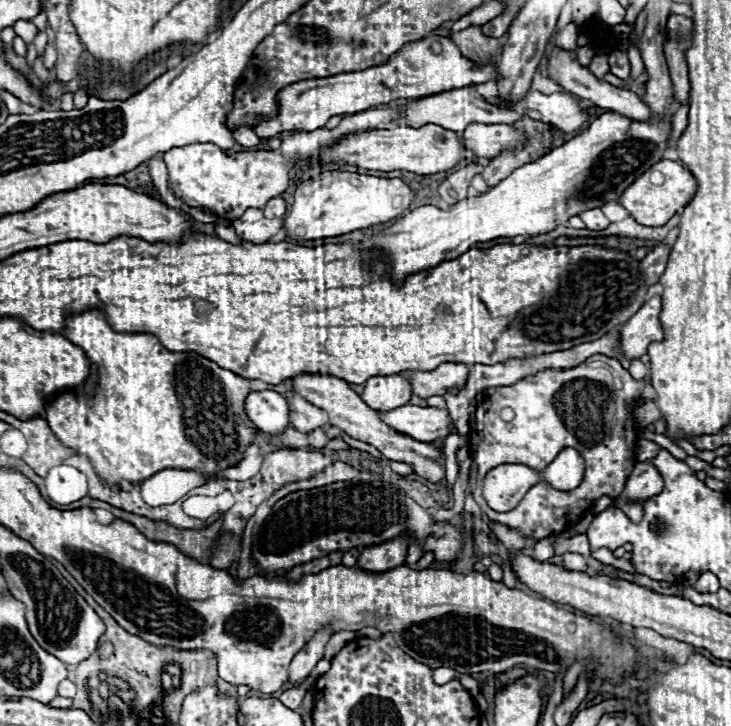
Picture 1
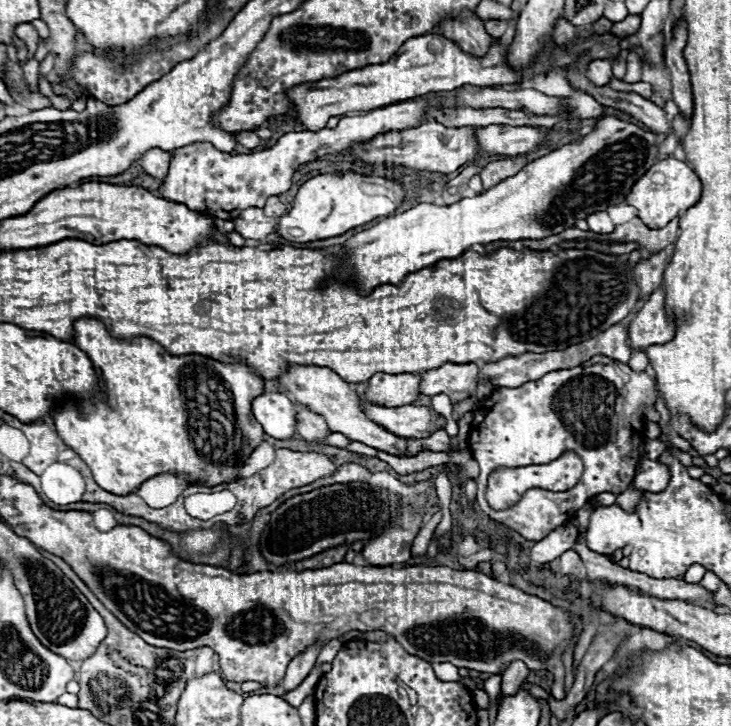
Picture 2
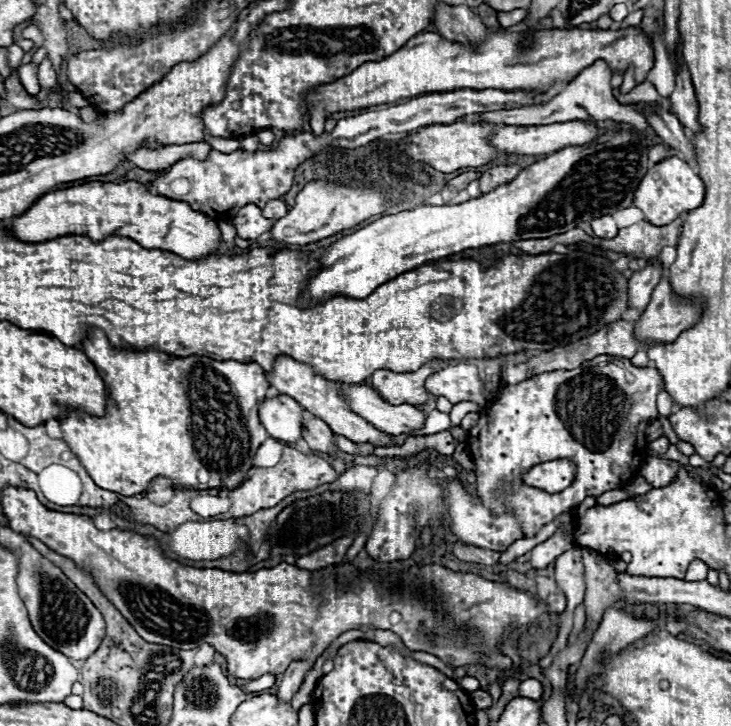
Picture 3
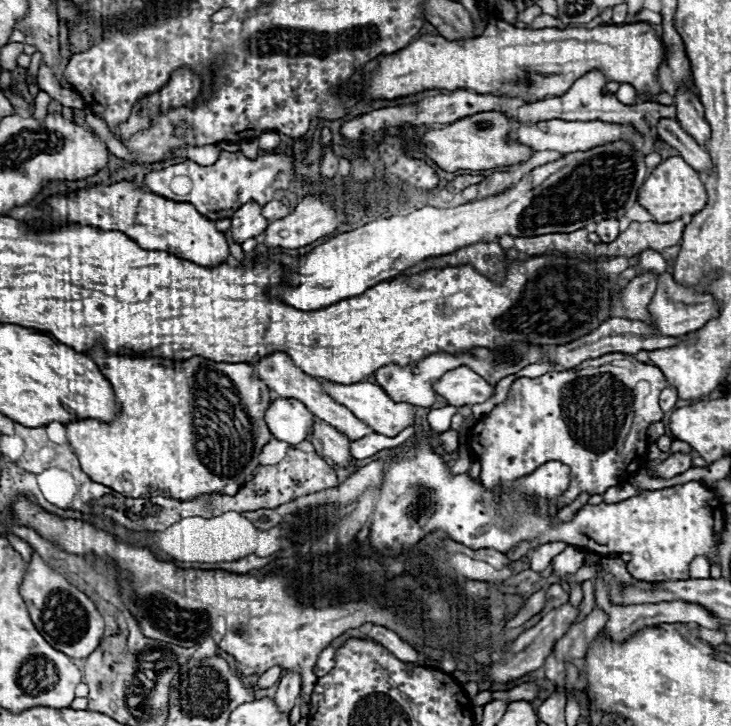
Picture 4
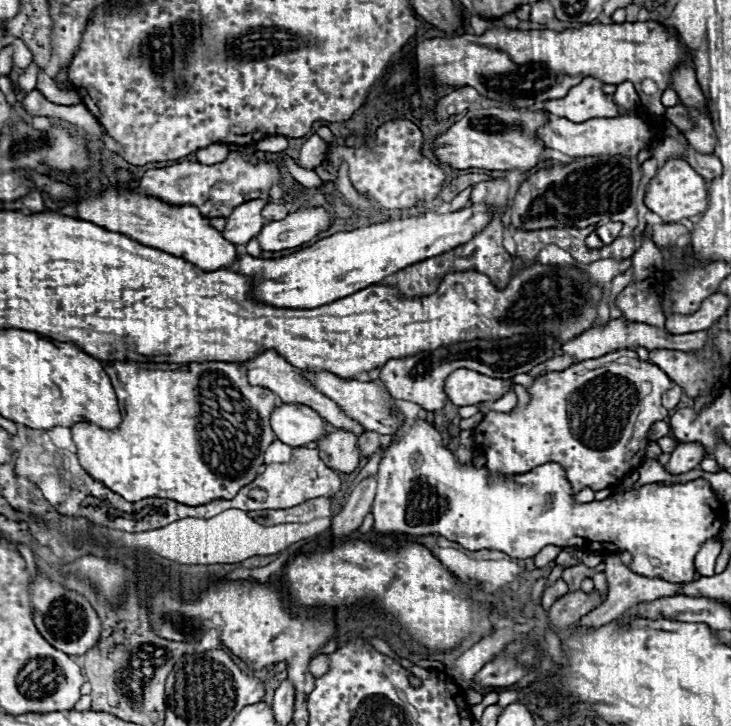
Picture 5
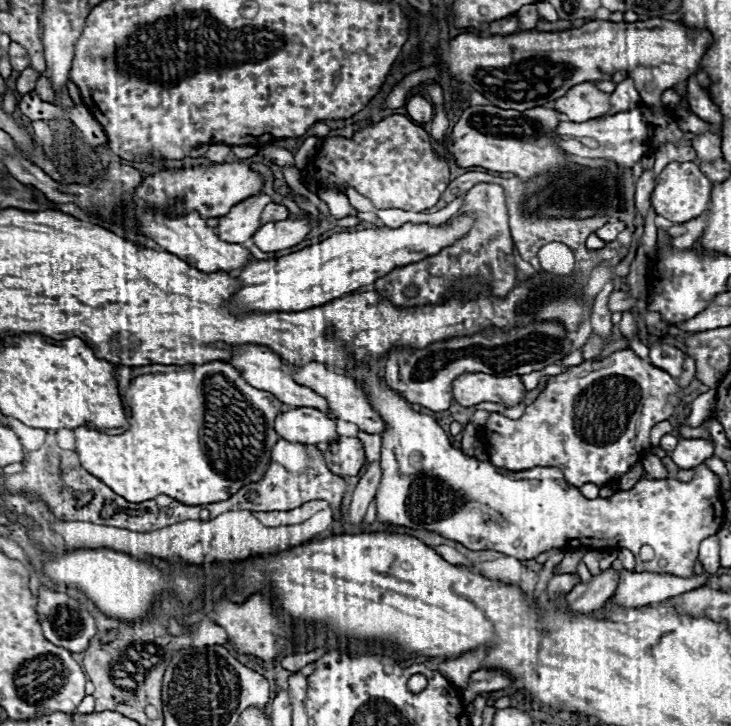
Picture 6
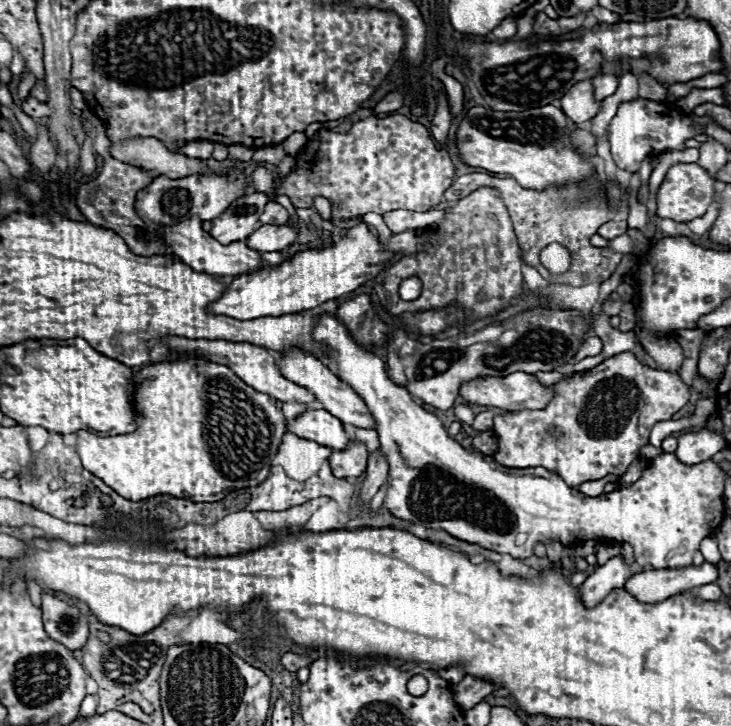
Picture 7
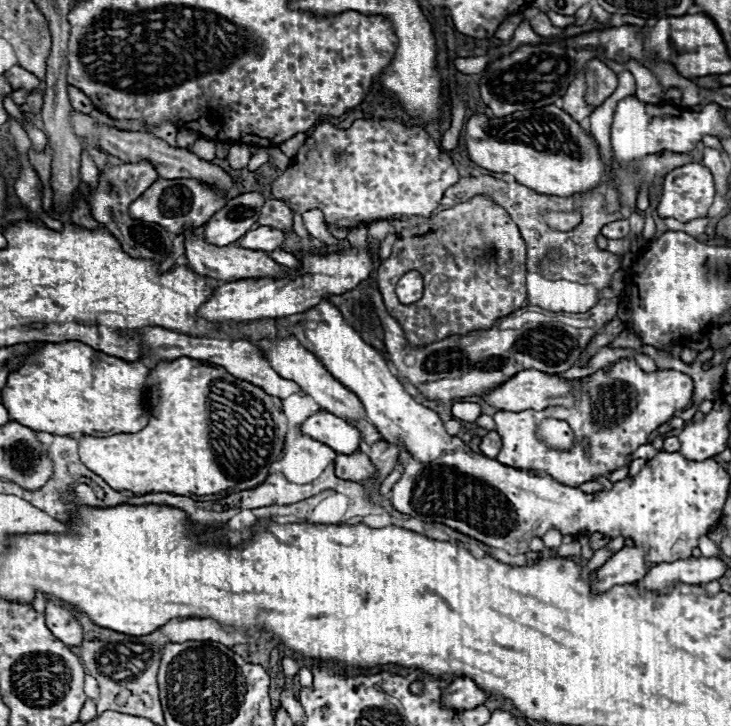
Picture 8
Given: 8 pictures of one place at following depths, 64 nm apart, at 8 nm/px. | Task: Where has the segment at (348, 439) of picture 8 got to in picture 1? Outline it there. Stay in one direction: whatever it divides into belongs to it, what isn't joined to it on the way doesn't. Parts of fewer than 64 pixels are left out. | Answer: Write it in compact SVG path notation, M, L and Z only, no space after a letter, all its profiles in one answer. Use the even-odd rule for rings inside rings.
M274 390L250 392L244 408L248 418L260 432L280 434L290 426L290 408L280 392Z

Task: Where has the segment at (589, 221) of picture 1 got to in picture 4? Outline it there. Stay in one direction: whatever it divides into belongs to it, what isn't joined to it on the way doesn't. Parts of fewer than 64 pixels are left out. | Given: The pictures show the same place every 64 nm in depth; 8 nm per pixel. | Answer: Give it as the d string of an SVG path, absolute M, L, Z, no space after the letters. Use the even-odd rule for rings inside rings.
M602 220L602 222L596 222L596 234L600 236L602 242L614 242L614 238L620 234L618 220Z

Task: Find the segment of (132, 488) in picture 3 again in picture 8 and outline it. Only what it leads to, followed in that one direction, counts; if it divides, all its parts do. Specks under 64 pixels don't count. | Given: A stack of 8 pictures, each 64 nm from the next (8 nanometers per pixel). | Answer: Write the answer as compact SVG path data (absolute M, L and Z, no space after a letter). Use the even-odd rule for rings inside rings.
M178 358L178 362L160 362L154 376L154 386L148 392L154 418L150 418L144 430L106 438L84 436L80 440L80 460L90 470L120 492L128 490L138 496L148 492L186 496L196 494L196 500L202 502L218 500L240 490L250 490L266 480L270 466L282 454L288 428L288 420L282 412L282 400L278 396L270 396L252 382L226 374L222 366L202 366L202 362L190 362L190 358Z

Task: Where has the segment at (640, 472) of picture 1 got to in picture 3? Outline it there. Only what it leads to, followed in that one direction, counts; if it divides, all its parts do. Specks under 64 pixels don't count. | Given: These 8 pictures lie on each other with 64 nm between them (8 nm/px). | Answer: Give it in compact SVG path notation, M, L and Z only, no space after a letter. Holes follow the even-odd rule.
M646 458L646 462L642 464L642 476L654 484L654 488L662 488L668 486L680 468L688 468L686 464L680 464L676 460L662 460L662 458Z

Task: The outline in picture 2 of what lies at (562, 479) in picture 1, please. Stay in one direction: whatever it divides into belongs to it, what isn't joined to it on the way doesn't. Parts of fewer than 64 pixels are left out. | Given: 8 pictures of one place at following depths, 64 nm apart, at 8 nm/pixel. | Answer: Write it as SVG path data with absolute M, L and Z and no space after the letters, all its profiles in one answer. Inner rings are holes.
M566 452L550 464L534 466L536 478L550 478L550 490L561 492L574 487L583 472L583 464L574 452Z

